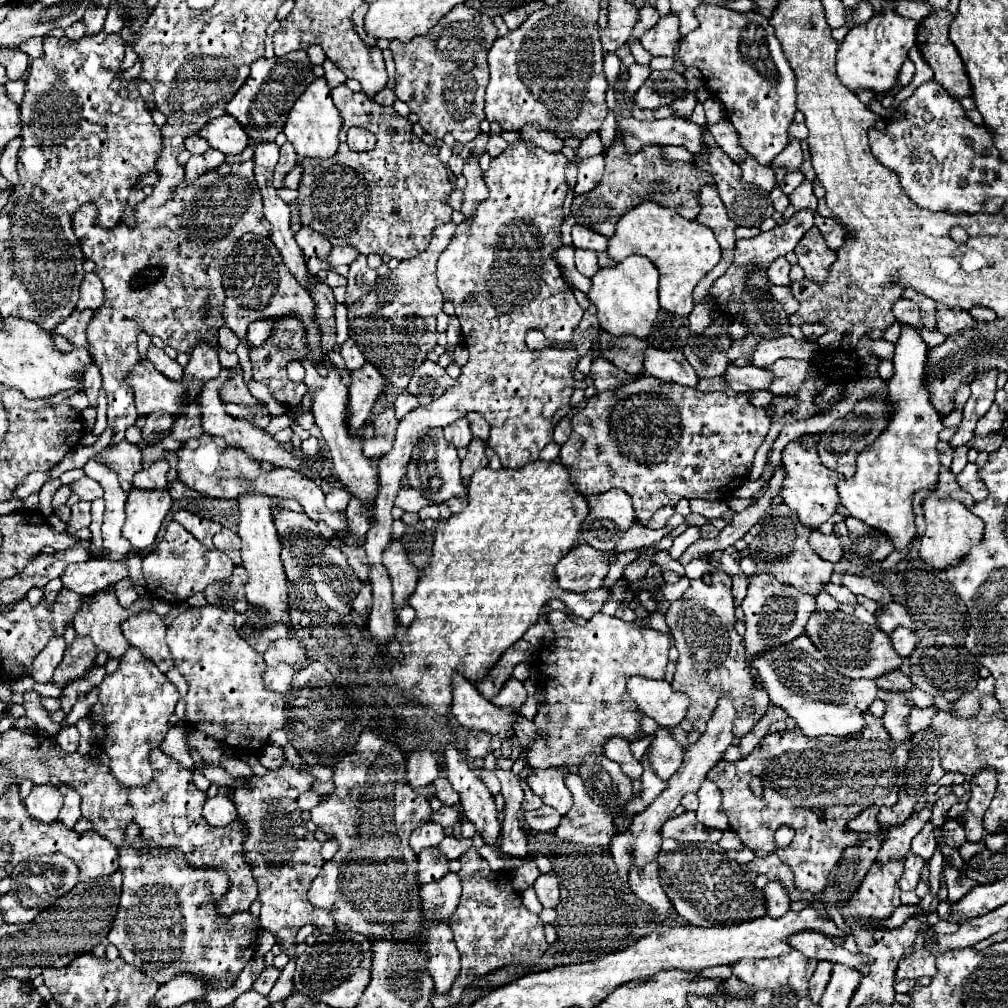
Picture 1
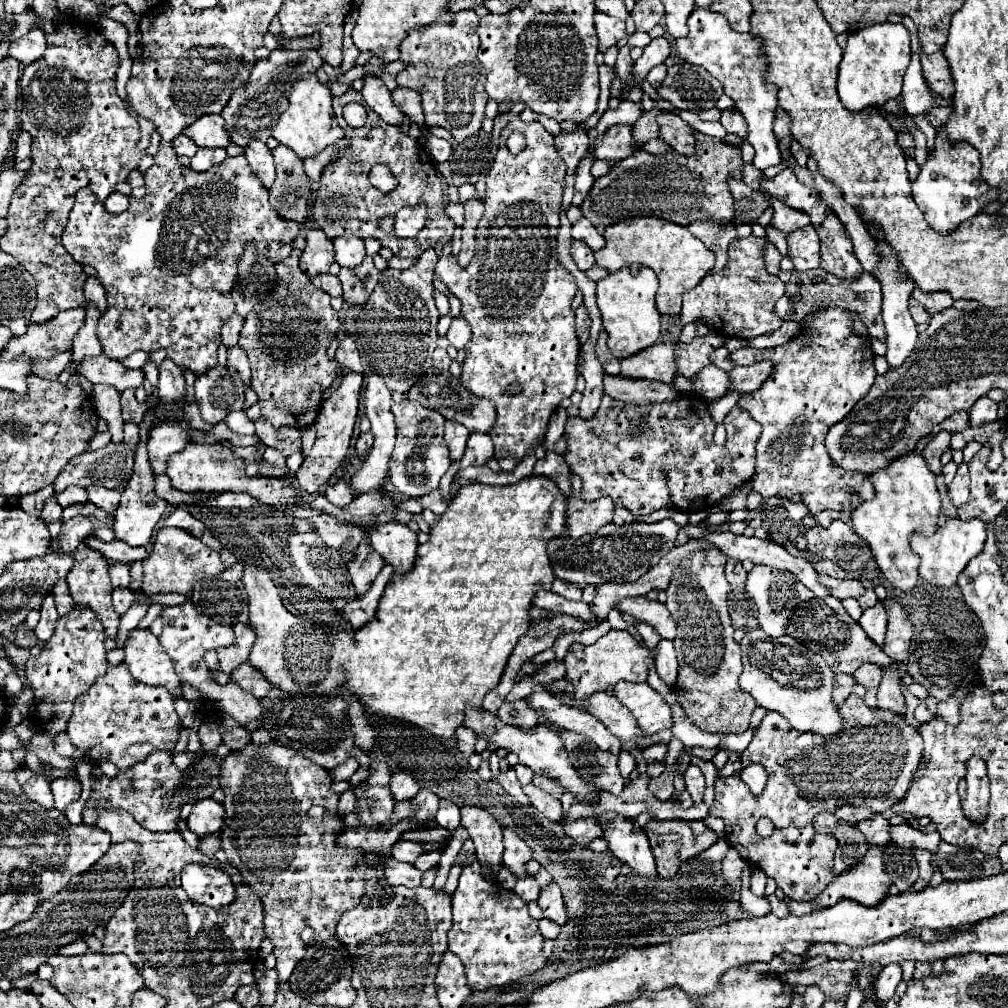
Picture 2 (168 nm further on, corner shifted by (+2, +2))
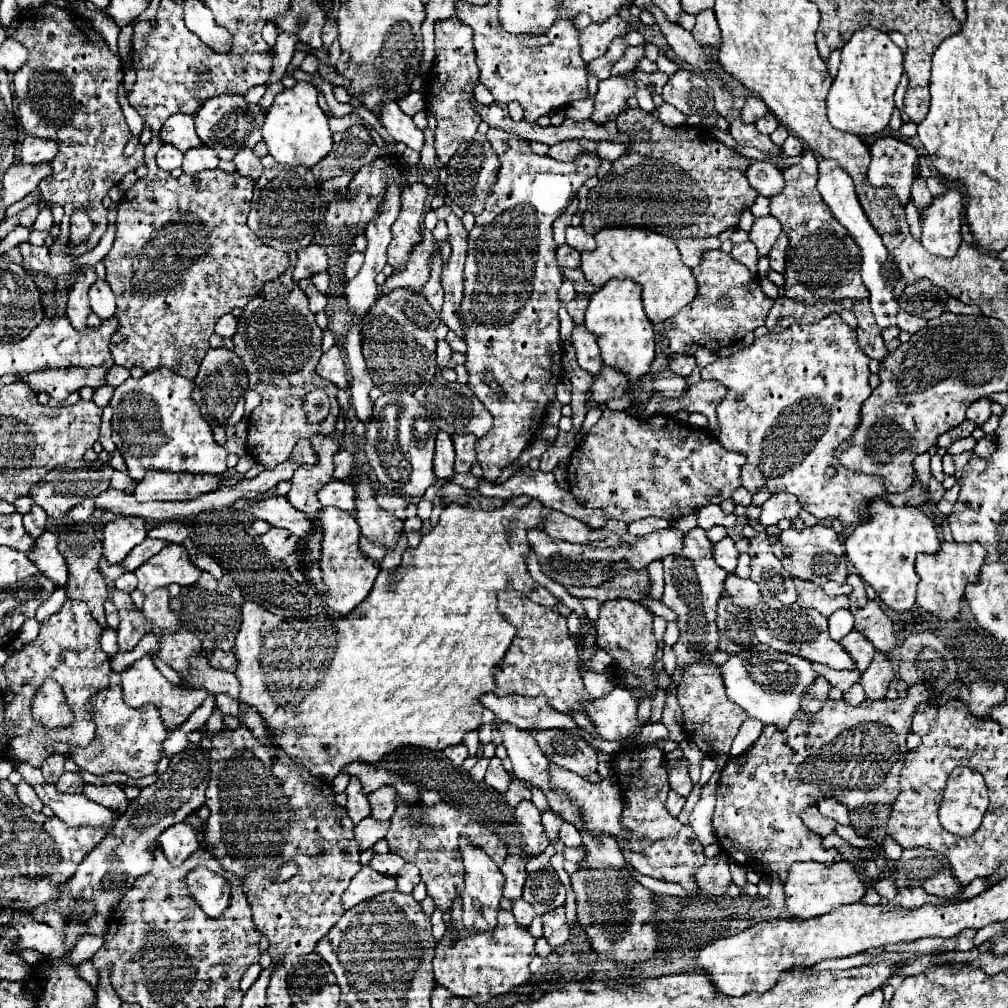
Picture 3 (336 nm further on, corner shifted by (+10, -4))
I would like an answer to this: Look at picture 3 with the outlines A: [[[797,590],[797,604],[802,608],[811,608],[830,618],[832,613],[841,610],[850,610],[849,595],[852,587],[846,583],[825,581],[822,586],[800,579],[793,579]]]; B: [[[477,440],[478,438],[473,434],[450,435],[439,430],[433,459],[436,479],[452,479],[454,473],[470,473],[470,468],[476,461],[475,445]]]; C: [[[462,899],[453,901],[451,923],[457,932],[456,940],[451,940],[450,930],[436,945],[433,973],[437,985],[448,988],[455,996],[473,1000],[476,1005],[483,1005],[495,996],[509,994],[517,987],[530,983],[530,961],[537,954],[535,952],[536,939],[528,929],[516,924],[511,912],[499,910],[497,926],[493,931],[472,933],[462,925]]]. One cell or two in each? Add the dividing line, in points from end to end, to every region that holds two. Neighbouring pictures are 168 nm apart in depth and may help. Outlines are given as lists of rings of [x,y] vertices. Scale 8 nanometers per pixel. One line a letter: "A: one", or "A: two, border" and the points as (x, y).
A: two, border (820, 587), (830, 595), (844, 594), (848, 596)
B: two, border (451, 435), (451, 444), (454, 450), (453, 469), (455, 472)
C: one

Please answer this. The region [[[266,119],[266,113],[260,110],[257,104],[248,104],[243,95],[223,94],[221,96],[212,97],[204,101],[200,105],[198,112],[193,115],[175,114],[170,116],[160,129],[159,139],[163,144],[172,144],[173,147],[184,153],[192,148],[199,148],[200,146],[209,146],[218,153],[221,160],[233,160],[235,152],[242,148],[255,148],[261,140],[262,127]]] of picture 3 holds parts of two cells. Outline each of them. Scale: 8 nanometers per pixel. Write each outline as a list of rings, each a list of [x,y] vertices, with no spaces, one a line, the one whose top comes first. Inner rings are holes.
[[[223,94],[212,97],[200,105],[198,112],[193,114],[196,134],[202,145],[213,148],[221,160],[233,160],[235,152],[242,148],[255,148],[261,140],[262,127],[266,113],[257,104],[248,104],[243,95]]]
[[[181,113],[170,116],[165,121],[160,129],[159,139],[163,144],[172,144],[182,153],[203,146],[198,134],[196,134],[193,115]]]

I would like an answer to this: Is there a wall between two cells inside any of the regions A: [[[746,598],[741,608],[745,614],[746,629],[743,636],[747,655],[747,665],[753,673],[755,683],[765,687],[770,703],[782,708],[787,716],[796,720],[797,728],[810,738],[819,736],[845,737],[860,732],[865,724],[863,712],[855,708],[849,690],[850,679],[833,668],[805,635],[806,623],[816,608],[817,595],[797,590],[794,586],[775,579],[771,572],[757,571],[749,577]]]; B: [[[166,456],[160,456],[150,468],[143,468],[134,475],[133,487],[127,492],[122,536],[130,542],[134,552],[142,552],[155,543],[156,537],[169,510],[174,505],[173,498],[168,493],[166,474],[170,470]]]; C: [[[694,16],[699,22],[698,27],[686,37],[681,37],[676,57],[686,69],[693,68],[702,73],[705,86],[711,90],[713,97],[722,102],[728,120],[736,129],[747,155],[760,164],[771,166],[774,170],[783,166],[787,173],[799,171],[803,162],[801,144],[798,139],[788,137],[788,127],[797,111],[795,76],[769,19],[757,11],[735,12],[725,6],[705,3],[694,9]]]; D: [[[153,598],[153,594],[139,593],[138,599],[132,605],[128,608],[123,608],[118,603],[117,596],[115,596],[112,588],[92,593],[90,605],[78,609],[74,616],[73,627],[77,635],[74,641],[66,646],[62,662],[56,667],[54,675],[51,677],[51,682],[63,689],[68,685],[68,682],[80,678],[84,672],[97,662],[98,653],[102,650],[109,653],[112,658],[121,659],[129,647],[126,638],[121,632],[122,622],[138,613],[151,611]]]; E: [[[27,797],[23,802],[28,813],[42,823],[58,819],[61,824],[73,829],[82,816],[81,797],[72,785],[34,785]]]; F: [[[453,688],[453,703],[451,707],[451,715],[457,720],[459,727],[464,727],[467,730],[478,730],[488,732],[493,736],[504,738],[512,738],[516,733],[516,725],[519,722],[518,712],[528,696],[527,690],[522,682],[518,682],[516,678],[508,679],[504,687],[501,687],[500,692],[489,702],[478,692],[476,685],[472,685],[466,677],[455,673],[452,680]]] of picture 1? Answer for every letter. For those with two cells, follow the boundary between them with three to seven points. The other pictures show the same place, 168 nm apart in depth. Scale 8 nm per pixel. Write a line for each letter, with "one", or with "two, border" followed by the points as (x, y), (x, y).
A: two, border (804, 633), (786, 643), (765, 648), (750, 660), (760, 684)
B: two, border (133, 487), (150, 489), (166, 489)
C: two, border (789, 139), (788, 143), (773, 158), (771, 165)
D: two, border (77, 635), (87, 635), (99, 650)
E: two, border (57, 787), (62, 796), (62, 805), (59, 809), (58, 818)
F: two, border (493, 702), (495, 705), (506, 707), (517, 713)

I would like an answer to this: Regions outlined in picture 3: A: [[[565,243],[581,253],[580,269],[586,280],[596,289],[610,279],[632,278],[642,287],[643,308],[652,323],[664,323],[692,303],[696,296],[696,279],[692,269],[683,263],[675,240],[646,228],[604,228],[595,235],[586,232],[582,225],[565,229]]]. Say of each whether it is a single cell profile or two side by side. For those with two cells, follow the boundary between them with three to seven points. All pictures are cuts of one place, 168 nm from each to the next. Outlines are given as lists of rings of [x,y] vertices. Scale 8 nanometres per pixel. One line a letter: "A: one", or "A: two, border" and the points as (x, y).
A: two, border (595, 235), (595, 247), (590, 251), (583, 251), (581, 253)

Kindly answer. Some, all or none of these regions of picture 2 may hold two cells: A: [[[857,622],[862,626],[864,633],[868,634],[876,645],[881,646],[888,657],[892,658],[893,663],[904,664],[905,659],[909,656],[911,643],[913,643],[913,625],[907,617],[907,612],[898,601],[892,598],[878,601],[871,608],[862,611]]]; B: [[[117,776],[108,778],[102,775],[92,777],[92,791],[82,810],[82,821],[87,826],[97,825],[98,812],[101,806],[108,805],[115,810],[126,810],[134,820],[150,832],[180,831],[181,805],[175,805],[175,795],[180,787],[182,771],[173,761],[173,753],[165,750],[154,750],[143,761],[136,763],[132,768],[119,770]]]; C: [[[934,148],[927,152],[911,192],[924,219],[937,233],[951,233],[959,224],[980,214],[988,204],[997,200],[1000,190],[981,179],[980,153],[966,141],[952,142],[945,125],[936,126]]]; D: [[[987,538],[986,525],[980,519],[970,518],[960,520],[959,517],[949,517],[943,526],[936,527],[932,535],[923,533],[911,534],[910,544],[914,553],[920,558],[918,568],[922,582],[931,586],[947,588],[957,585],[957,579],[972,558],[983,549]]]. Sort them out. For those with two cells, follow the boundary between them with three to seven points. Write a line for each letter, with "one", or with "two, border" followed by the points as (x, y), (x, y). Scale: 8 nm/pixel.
A: two, border (883, 601), (882, 603), (887, 614), (887, 623), (882, 646)
B: one
C: one
D: one

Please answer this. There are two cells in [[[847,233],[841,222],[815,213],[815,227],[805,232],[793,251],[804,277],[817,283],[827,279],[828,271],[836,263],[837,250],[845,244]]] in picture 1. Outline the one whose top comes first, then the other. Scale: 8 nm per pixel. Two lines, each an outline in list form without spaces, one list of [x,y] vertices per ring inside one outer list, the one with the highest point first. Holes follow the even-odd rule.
[[[817,212],[815,213],[815,227],[820,230],[824,241],[826,241],[827,247],[830,250],[840,250],[845,244],[848,230],[844,227],[844,224],[833,218],[822,217]]]
[[[816,227],[805,232],[793,252],[804,277],[817,283],[827,279],[828,271],[837,260],[837,251],[827,247],[824,237]]]

